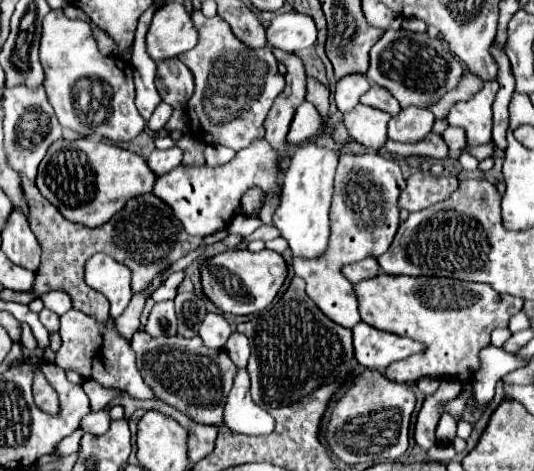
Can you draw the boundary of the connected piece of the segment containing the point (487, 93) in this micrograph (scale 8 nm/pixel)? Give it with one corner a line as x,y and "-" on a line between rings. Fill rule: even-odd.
485,81
483,89
475,93
469,101
457,101
449,113
447,123
455,127
463,127
467,135
467,145
483,145
491,141
491,127
493,127
493,111
491,105
499,91
497,81
-
481,133
483,137
477,137

